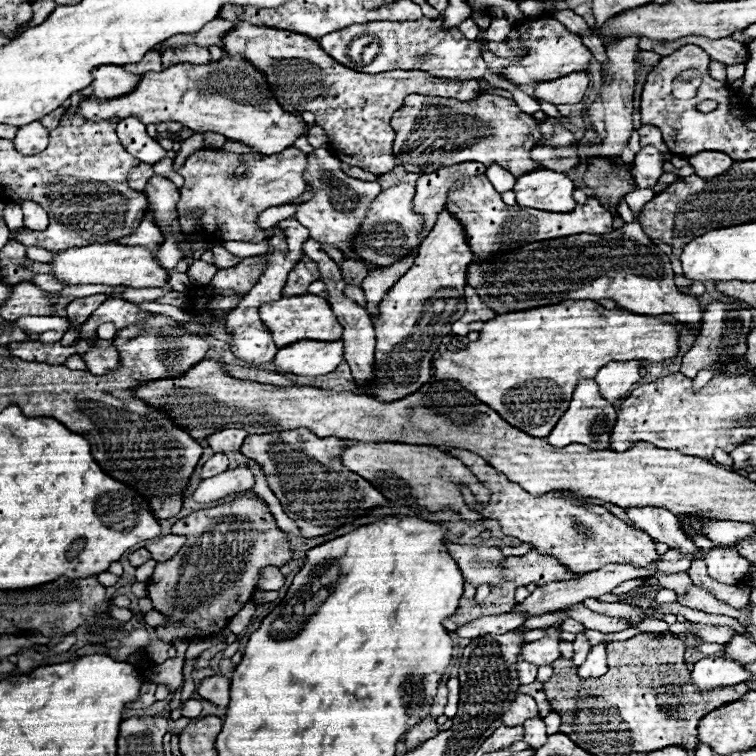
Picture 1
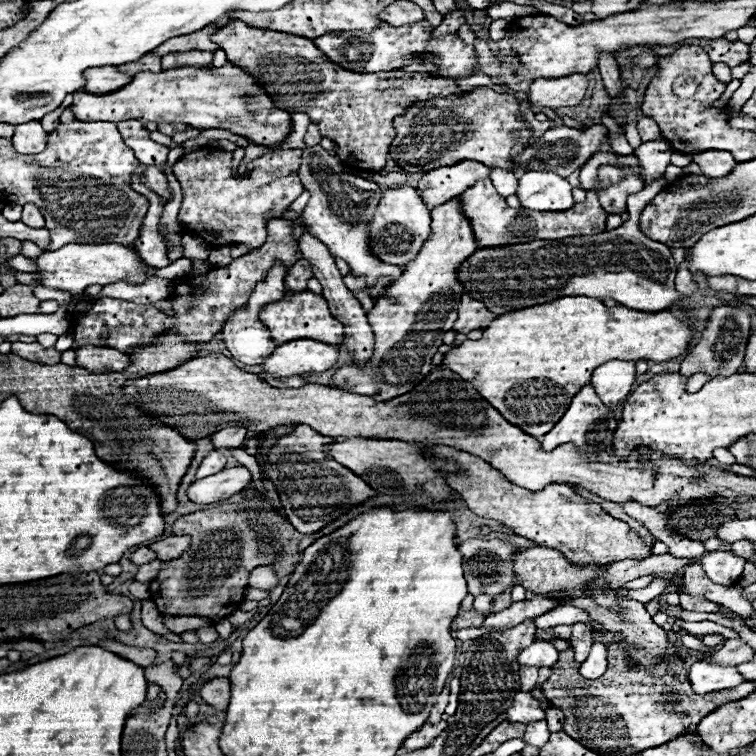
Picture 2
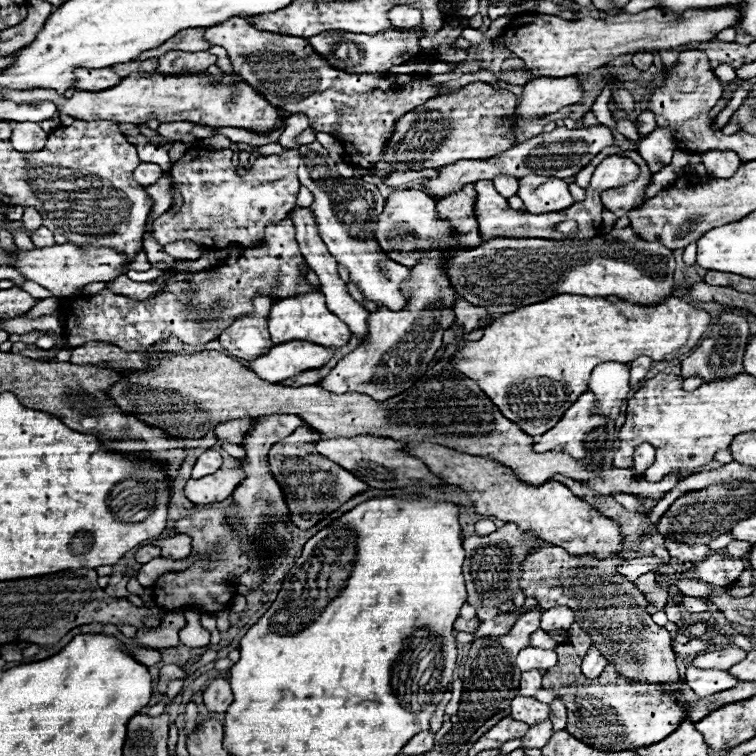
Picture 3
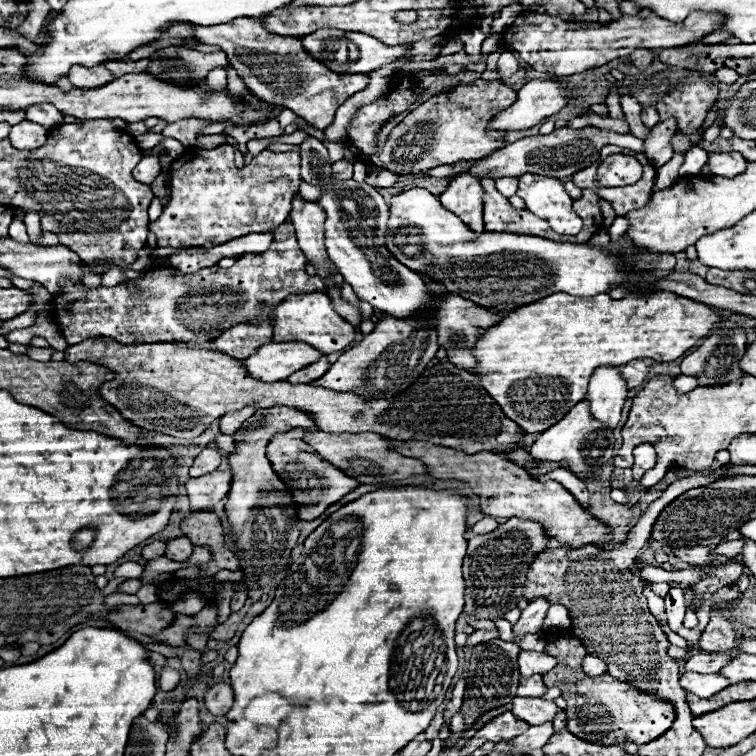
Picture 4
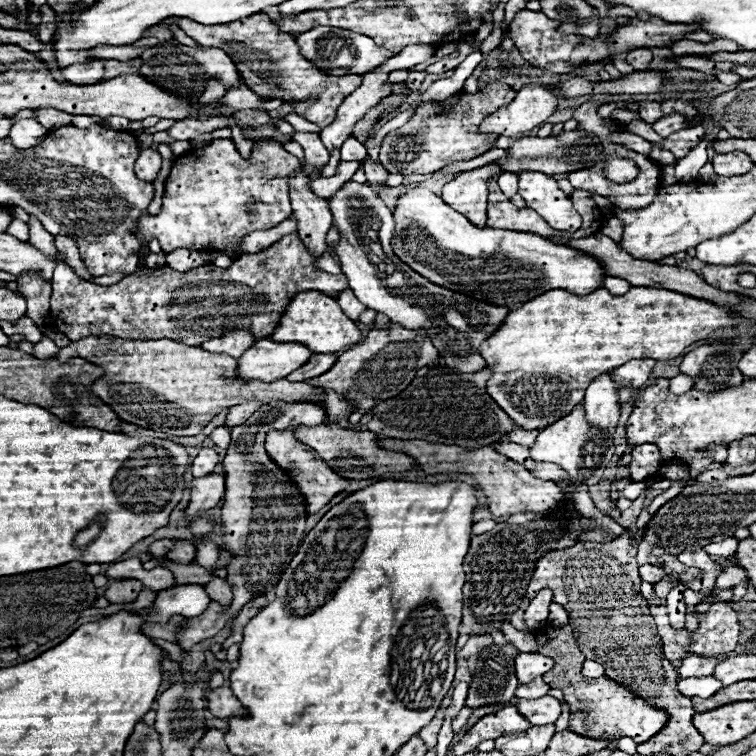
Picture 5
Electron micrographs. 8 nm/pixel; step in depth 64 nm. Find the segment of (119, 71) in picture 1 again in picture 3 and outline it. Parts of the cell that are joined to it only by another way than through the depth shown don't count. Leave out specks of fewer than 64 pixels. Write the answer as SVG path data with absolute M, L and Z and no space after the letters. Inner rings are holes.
M110 68L104 70L76 70L76 88L78 90L106 90L114 84L118 84L122 78L114 74Z

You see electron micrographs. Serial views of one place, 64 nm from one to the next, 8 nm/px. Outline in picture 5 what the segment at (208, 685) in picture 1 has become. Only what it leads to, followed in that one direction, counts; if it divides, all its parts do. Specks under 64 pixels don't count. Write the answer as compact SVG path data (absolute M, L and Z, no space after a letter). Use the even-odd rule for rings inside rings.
M226 686L224 688L216 688L216 690L210 690L210 694L208 694L208 710L216 718L222 718L222 720L232 718L234 714L246 716L244 706L238 702L238 698L232 694L232 690L226 688Z

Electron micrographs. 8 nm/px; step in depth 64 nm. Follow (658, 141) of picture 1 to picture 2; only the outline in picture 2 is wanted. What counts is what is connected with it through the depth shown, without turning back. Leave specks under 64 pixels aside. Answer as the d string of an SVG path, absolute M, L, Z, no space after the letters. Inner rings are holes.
M642 116L638 120L638 132L640 132L642 140L652 140L652 138L658 138L658 134L660 134L656 122L652 118L648 118L648 116Z

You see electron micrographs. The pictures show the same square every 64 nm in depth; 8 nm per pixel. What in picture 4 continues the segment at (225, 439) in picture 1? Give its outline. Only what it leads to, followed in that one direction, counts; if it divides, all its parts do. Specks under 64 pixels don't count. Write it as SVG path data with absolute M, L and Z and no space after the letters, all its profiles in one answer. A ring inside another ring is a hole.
M244 406L242 410L236 410L232 414L224 414L220 420L220 432L224 434L234 434L236 430L240 430L244 426L244 422L248 420L248 416L252 416L256 412L254 406Z

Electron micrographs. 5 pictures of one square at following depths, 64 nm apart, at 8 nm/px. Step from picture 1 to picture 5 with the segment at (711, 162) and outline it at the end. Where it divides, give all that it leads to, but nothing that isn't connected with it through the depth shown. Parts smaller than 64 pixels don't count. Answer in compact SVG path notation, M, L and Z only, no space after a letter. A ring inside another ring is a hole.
M730 152L730 154L716 154L712 158L712 166L718 176L740 176L748 170L752 170L754 162L744 152Z

